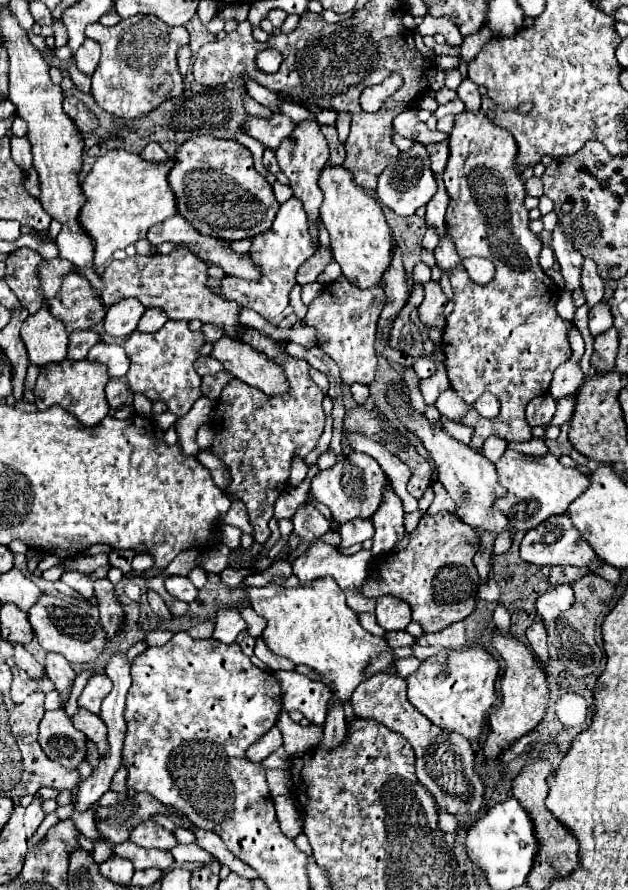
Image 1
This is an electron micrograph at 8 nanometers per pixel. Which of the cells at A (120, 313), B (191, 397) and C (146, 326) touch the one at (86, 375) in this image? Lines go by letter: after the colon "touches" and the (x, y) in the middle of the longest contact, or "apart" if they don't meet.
A: apart
B: apart
C: apart

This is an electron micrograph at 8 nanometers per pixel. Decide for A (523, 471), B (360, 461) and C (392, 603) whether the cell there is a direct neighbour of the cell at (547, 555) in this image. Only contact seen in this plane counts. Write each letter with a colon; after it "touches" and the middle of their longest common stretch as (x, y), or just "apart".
A: touches (545, 520)
B: apart
C: apart

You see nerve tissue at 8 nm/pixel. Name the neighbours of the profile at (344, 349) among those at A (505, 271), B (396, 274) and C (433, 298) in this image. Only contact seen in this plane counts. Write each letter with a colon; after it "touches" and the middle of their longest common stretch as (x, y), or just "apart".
A: apart
B: touches (382, 308)
C: apart

